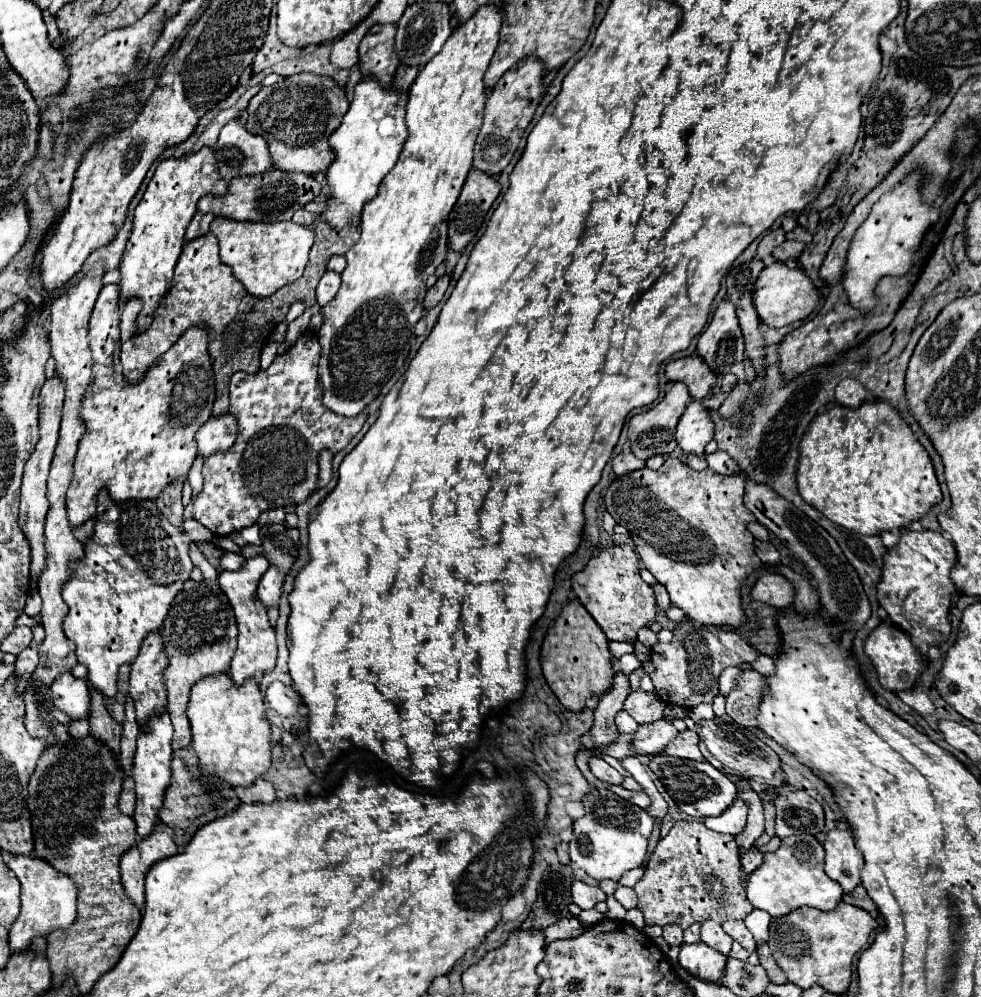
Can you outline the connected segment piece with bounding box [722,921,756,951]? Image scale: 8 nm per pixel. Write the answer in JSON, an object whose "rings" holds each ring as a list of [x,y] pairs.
{"rings":[[[726,921],[726,923],[722,923],[722,929],[734,941],[738,941],[740,945],[744,945],[744,949],[748,949],[748,951],[754,951],[756,949],[756,941],[752,939],[752,933],[746,929],[744,921]]]}

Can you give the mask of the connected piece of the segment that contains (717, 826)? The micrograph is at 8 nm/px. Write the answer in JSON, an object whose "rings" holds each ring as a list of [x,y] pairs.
{"rings":[[[736,797],[736,801],[730,805],[730,809],[724,811],[720,817],[704,817],[704,825],[718,833],[736,835],[746,825],[746,811],[748,811],[748,805],[744,805],[744,801],[740,801],[740,797]]]}

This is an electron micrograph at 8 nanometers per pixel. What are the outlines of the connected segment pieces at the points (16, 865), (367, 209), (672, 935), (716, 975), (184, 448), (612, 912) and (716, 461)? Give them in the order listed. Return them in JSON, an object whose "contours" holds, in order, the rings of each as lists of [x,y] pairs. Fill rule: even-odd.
{"contours":[[[[14,855],[8,861],[8,867],[16,873],[18,881],[22,883],[20,899],[20,915],[10,927],[10,949],[14,953],[28,951],[32,939],[50,935],[52,931],[66,931],[74,919],[76,919],[76,885],[62,873],[58,873],[54,867],[50,867],[46,861],[38,857],[28,855]]],[[[494,5],[480,7],[474,17],[460,25],[448,45],[426,65],[414,79],[408,91],[406,105],[406,127],[408,137],[400,151],[398,163],[382,179],[378,195],[364,205],[360,221],[360,241],[346,253],[346,269],[342,271],[342,287],[336,297],[322,307],[324,323],[318,331],[318,341],[322,345],[322,357],[318,365],[320,385],[324,389],[324,405],[344,417],[354,417],[362,413],[380,393],[382,385],[404,365],[410,353],[410,339],[414,335],[414,325],[422,317],[422,301],[426,295],[426,281],[434,275],[436,267],[444,261],[448,251],[448,213],[452,211],[460,189],[472,167],[472,147],[476,133],[482,125],[486,89],[482,77],[488,63],[498,47],[502,15]]],[[[664,925],[662,929],[664,929],[662,937],[664,937],[670,945],[680,945],[680,943],[682,943],[682,929],[678,929],[676,925]]],[[[704,941],[698,943],[682,943],[678,963],[690,971],[692,975],[706,979],[706,981],[720,981],[726,957],[718,953],[716,949],[710,949],[704,945]]],[[[104,285],[92,317],[90,317],[90,349],[92,349],[92,381],[84,393],[84,405],[80,409],[80,417],[86,423],[86,433],[80,439],[78,453],[74,459],[74,477],[66,493],[66,509],[68,521],[72,527],[82,527],[88,519],[96,515],[96,497],[102,489],[106,489],[112,501],[128,501],[128,499],[156,499],[160,491],[172,481],[186,481],[188,471],[196,459],[196,443],[194,435],[212,415],[214,403],[214,373],[208,359],[208,339],[206,331],[200,327],[188,329],[162,357],[160,363],[154,365],[154,375],[146,375],[142,383],[130,385],[120,367],[120,311],[118,311],[118,285]],[[180,375],[180,395],[174,395],[172,389]]],[[[608,897],[606,903],[608,903],[608,913],[606,913],[606,917],[612,917],[612,919],[616,919],[616,921],[622,921],[624,915],[626,915],[626,909],[624,909],[614,897]]],[[[714,451],[712,455],[706,455],[706,461],[708,461],[708,467],[716,473],[724,473],[724,475],[730,475],[730,473],[736,473],[736,469],[740,469],[726,451]]]]}

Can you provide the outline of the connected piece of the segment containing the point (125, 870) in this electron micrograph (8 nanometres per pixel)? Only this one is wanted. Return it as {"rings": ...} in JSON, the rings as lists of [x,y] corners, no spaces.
{"rings":[[[158,823],[154,831],[128,849],[120,859],[120,877],[126,895],[134,901],[136,907],[144,907],[144,879],[152,863],[172,857],[178,853],[178,847],[172,839],[172,829],[164,823]]]}

